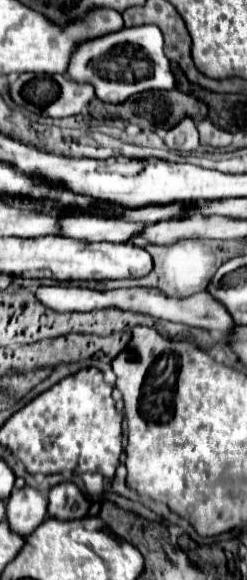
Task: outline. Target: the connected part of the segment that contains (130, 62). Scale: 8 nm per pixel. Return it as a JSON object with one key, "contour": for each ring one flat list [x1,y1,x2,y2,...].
{"contour":[[155,25,119,29,115,33,77,43,65,75,71,81,93,85,95,97,105,103,123,103,127,97,141,91,175,87,169,59,163,53,163,35]]}

